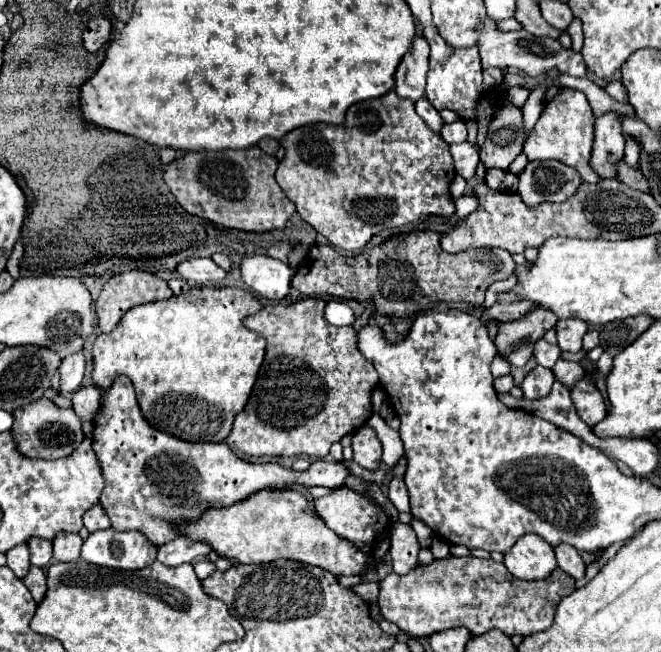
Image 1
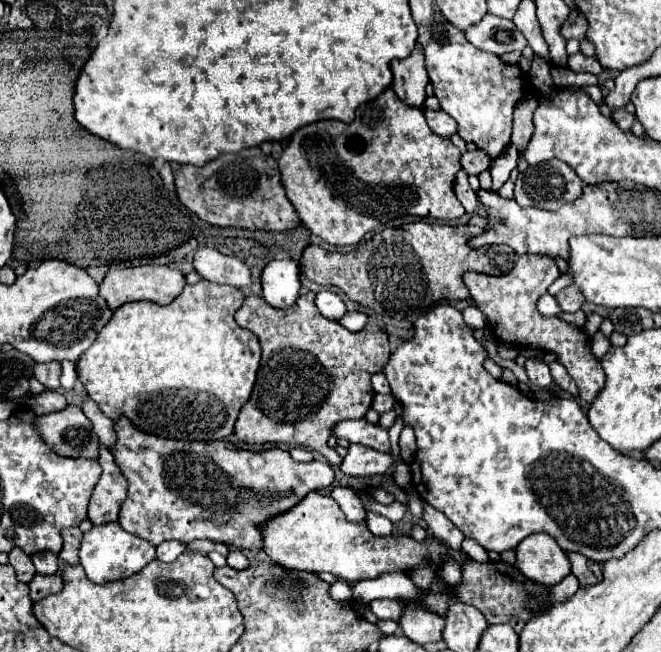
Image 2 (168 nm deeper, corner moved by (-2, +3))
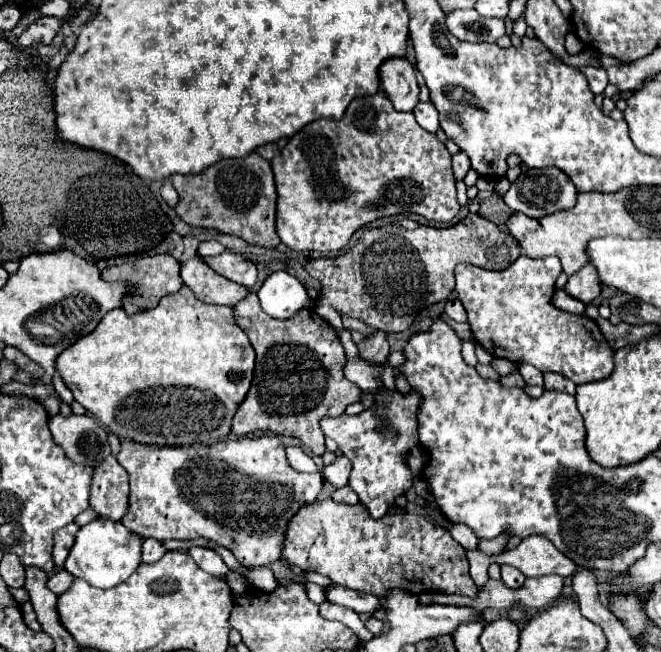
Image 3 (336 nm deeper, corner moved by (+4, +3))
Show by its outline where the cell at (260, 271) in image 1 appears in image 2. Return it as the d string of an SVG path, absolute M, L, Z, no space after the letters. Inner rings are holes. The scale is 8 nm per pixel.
M292 259L272 261L262 273L264 301L276 309L288 309L300 297L300 267Z

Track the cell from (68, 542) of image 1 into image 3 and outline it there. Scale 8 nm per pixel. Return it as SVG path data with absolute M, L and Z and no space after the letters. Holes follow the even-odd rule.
M70 523L70 525L62 527L60 531L56 531L52 555L54 555L54 563L56 563L58 567L64 565L70 549L72 549L72 545L74 545L74 535L76 535L76 531L78 531L78 525L76 525L76 523Z

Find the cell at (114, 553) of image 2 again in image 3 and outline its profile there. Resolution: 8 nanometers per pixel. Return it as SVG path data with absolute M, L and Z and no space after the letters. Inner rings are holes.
M94 519L92 523L78 529L76 543L70 549L64 569L68 569L74 577L84 579L98 589L112 589L118 583L126 581L136 571L136 567L142 563L140 551L142 551L142 539L134 535L132 531L124 529L120 521Z

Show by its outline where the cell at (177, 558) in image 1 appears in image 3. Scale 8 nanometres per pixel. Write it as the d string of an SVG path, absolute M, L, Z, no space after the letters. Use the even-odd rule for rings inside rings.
M144 539L142 551L144 551L142 553L142 561L144 563L156 563L158 559L162 559L168 553L168 549L160 541L156 541L156 539Z

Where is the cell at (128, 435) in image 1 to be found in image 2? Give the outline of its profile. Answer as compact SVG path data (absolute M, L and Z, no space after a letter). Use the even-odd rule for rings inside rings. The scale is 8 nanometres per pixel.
M126 419L114 423L118 443L110 449L122 473L128 479L128 497L122 503L118 523L152 545L176 539L180 543L190 543L194 539L220 541L230 547L262 551L262 527L286 513L290 507L298 505L308 493L320 491L334 483L334 471L326 461L298 463L288 451L272 447L266 451L244 451L228 445L226 441L174 441L158 439L146 435L144 431L134 431Z

